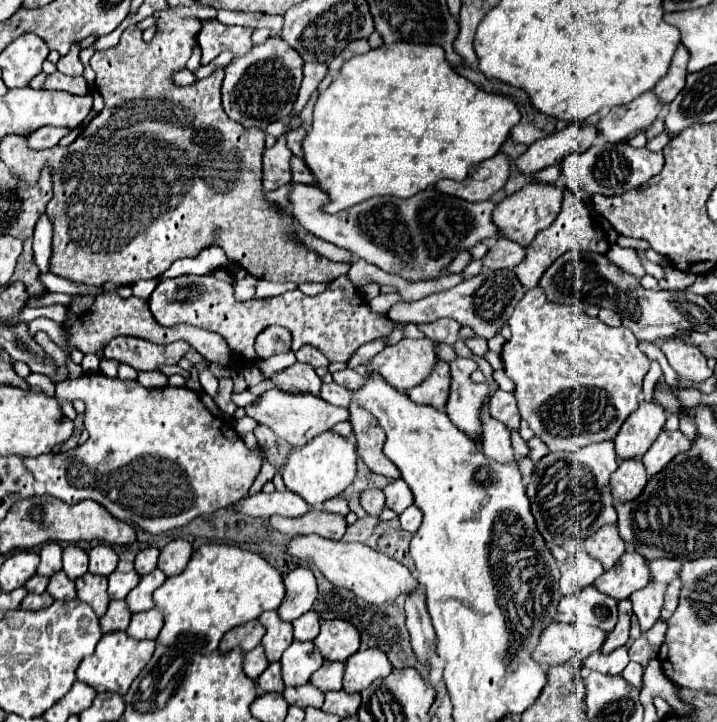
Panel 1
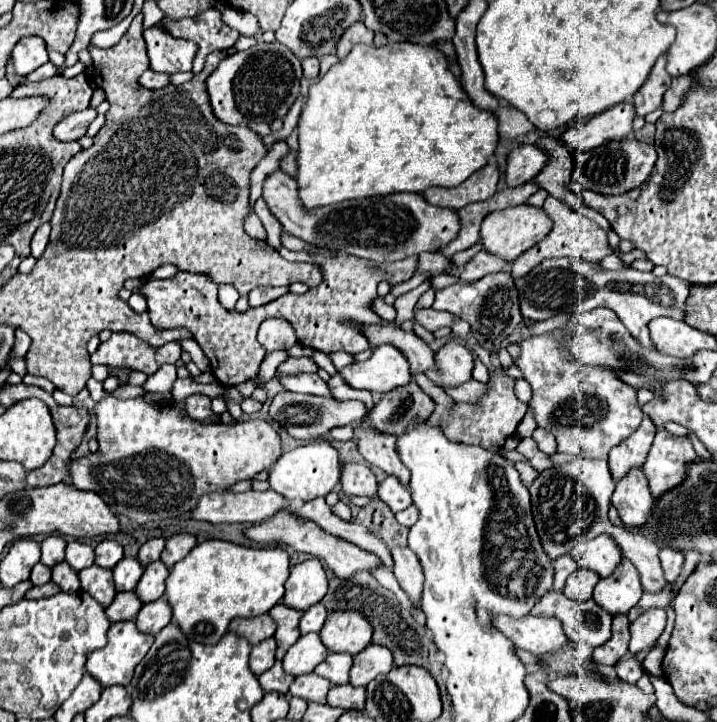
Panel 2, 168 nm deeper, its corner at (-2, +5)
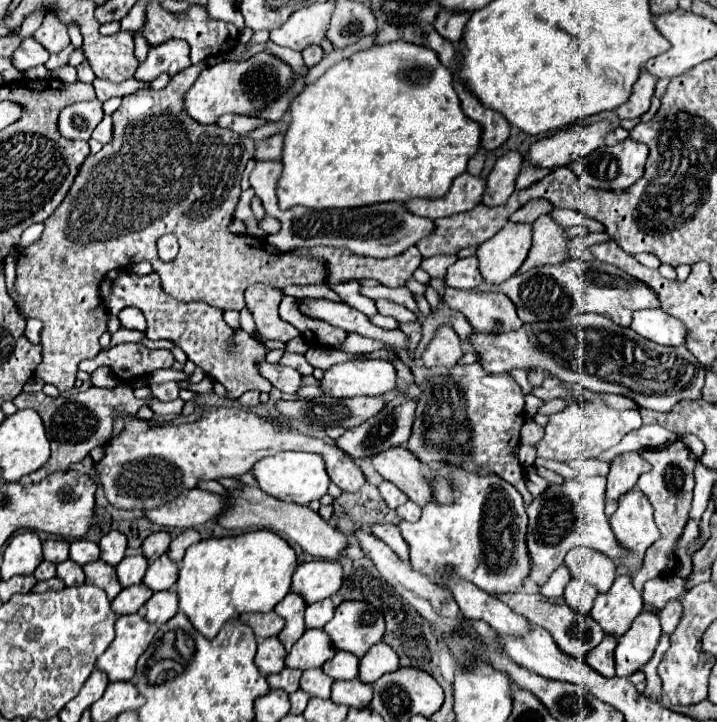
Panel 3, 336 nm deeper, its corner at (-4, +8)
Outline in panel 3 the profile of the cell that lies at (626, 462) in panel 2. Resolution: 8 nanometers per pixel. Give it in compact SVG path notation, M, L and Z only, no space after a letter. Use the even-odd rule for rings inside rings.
M638 451L618 455L610 465L608 485L606 485L606 499L618 501L622 495L632 491L634 485L636 485L636 479L644 471L648 471L648 463L644 459L640 459Z

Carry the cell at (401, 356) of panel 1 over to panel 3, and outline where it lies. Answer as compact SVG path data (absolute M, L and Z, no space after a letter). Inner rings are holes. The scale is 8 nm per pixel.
M386 359L348 361L324 371L320 387L328 397L384 395L396 387L396 371Z

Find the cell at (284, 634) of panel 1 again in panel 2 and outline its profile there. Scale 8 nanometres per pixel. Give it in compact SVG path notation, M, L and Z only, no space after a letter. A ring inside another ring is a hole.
M276 604L268 614L270 614L270 616L274 618L274 622L278 624L278 630L276 630L276 634L274 634L276 644L278 644L276 658L282 660L284 654L288 652L288 648L300 638L298 622L300 622L302 612L300 612L300 610L294 610L294 608L288 608L288 606L284 606L284 604Z

